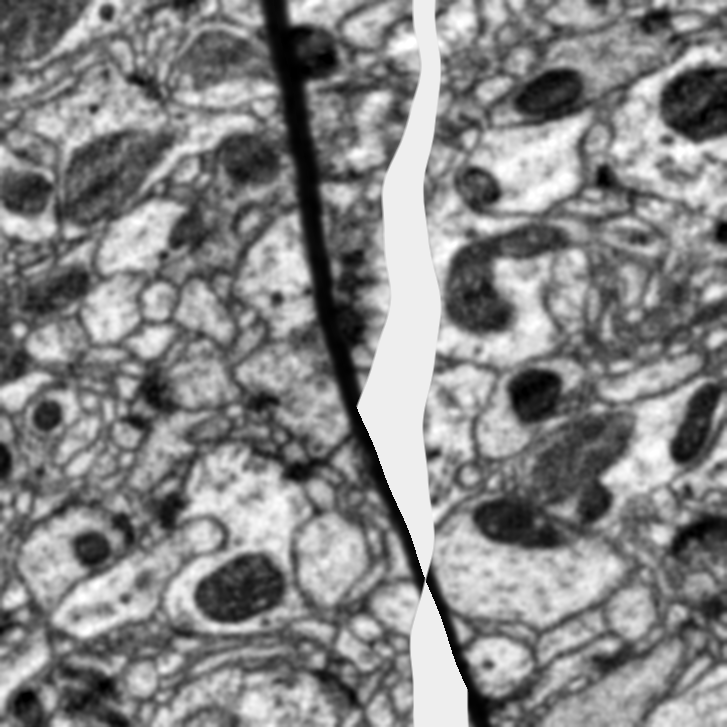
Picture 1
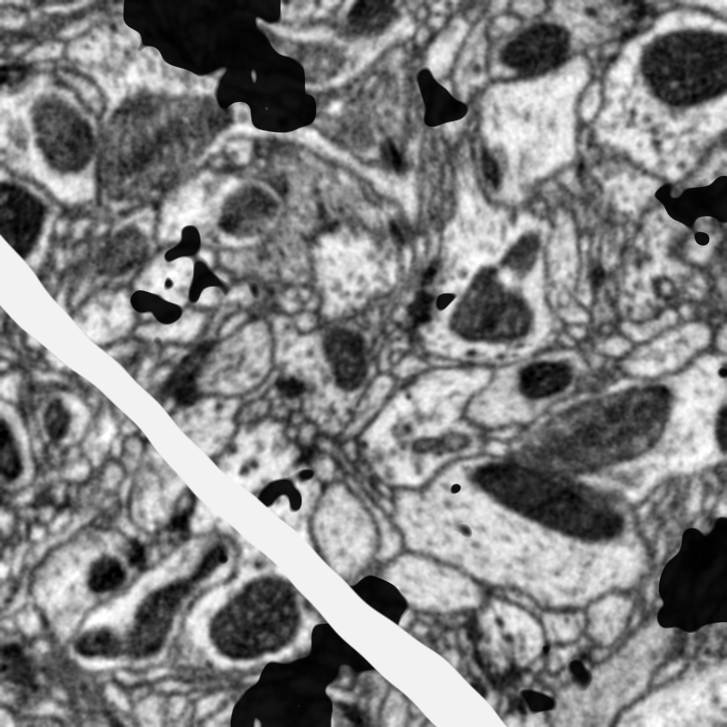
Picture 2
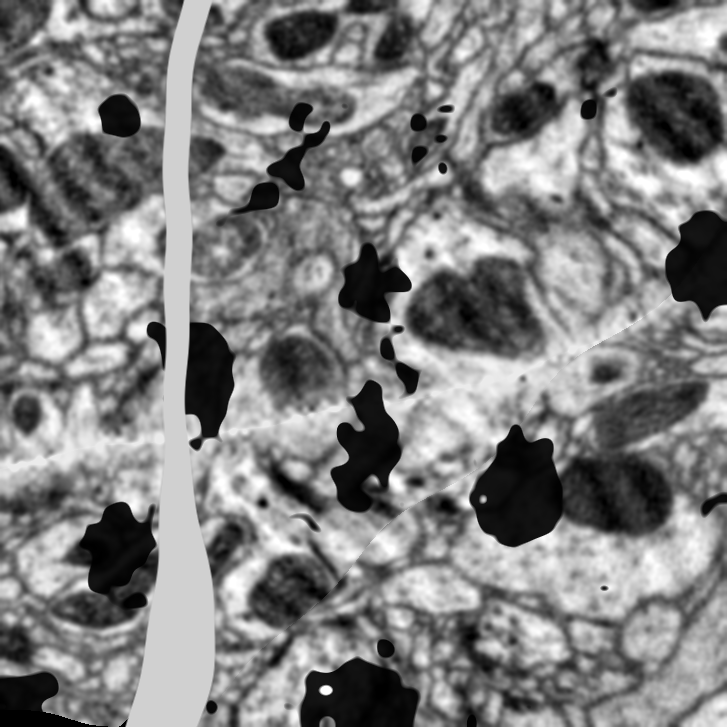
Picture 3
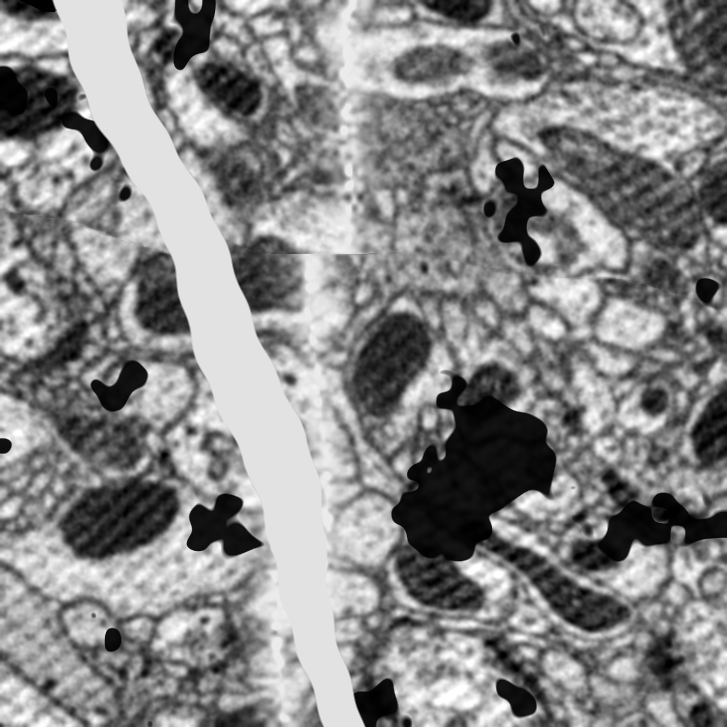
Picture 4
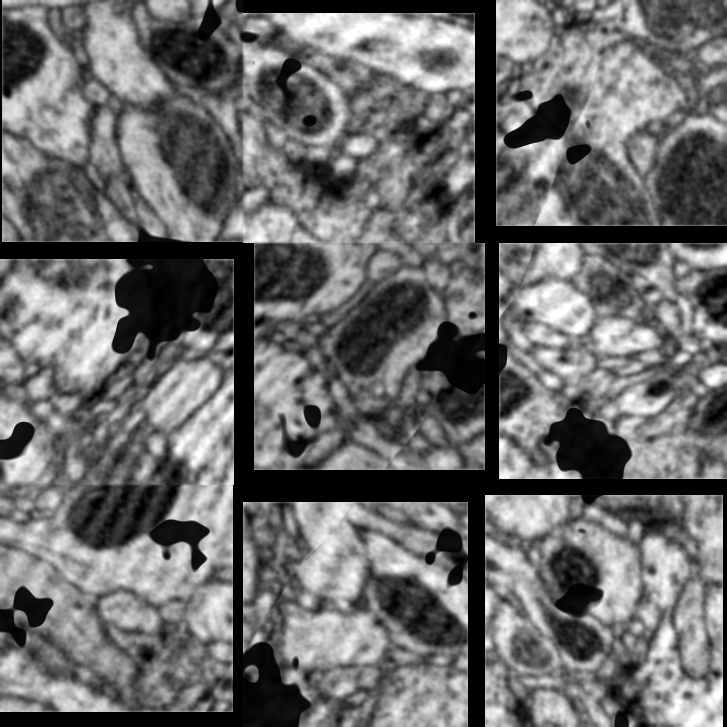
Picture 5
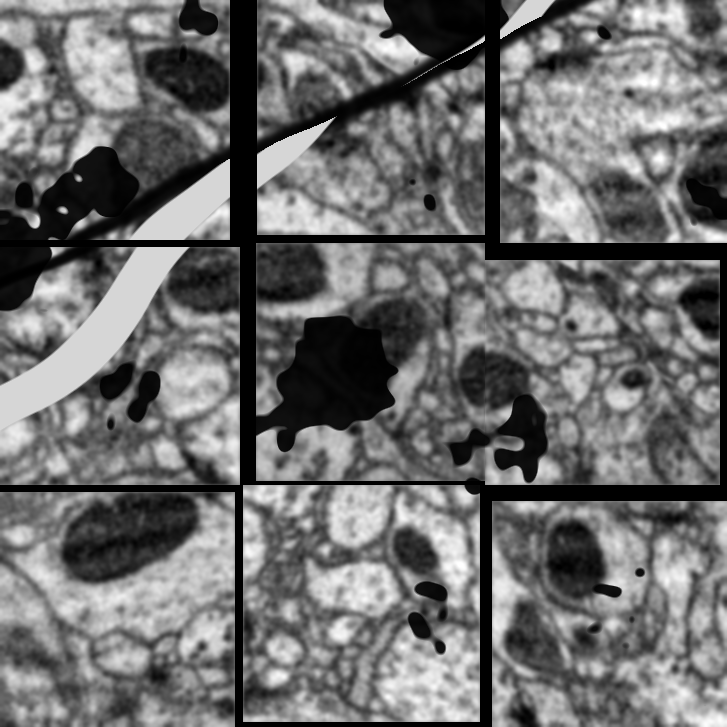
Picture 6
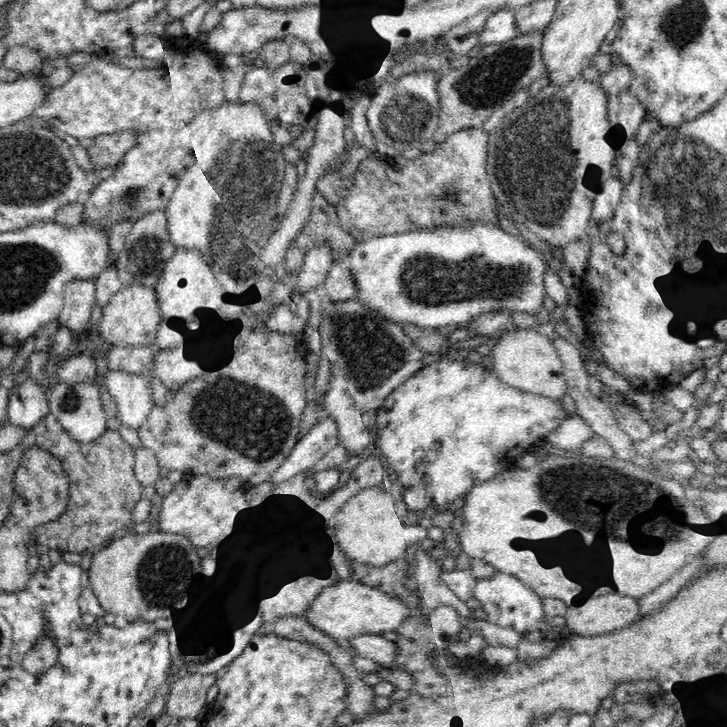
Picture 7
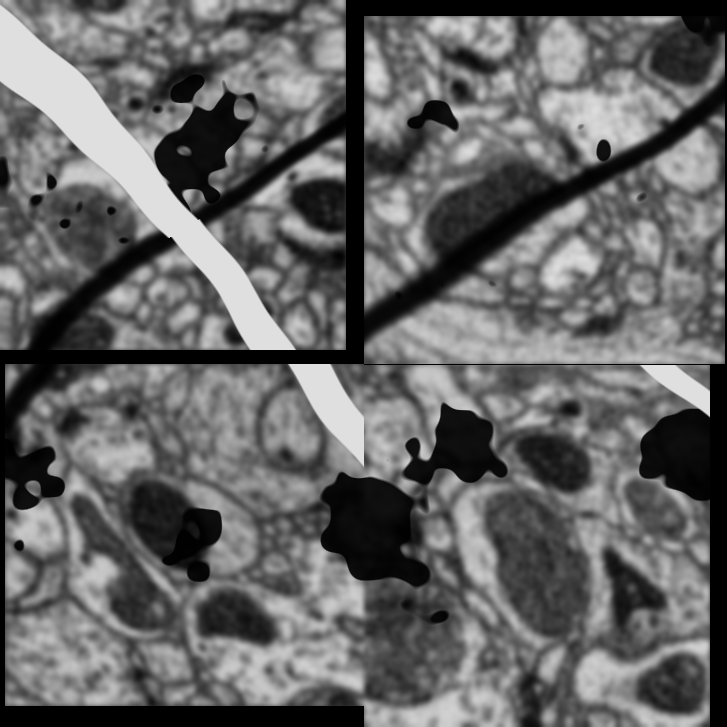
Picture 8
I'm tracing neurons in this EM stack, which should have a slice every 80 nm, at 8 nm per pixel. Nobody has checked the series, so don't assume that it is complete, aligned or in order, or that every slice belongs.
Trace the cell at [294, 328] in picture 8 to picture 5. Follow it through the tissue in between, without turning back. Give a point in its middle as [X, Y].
[717, 375]

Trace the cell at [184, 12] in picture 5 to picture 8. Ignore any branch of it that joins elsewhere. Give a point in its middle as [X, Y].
[501, 407]

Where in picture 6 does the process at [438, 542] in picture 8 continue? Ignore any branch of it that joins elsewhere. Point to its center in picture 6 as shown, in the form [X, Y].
[52, 142]

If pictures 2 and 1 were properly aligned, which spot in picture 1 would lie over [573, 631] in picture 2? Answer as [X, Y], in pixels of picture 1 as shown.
[582, 641]

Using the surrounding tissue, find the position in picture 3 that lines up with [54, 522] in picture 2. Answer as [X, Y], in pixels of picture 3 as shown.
[34, 509]

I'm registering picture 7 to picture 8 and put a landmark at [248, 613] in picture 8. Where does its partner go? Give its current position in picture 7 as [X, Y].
[121, 649]

